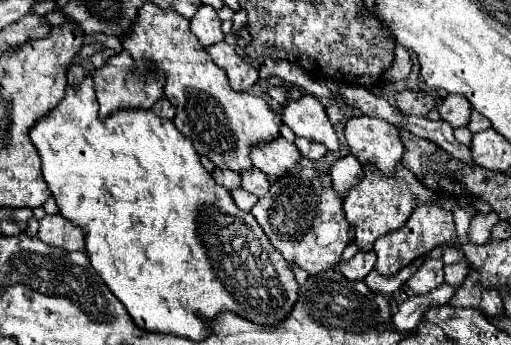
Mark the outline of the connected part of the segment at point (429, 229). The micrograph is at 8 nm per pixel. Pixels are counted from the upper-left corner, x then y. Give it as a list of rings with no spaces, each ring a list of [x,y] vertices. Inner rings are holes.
[[[426,203],[426,205],[420,205],[412,211],[412,215],[404,223],[404,227],[382,235],[374,243],[374,251],[376,251],[378,259],[416,259],[416,257],[430,253],[436,245],[446,243],[446,241],[454,241],[454,239],[456,239],[454,215],[450,211],[438,207],[436,203]]]

